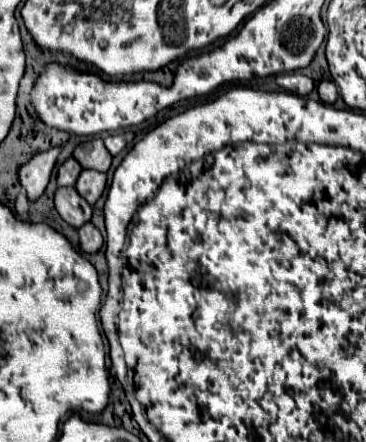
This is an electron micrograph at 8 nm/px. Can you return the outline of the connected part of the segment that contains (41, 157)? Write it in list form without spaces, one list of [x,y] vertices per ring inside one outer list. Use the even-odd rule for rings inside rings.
[[[51,148],[47,152],[33,156],[27,164],[21,166],[19,180],[27,192],[29,202],[35,202],[45,192],[49,178],[51,178],[51,170],[57,160],[57,154],[59,154],[59,148]]]

